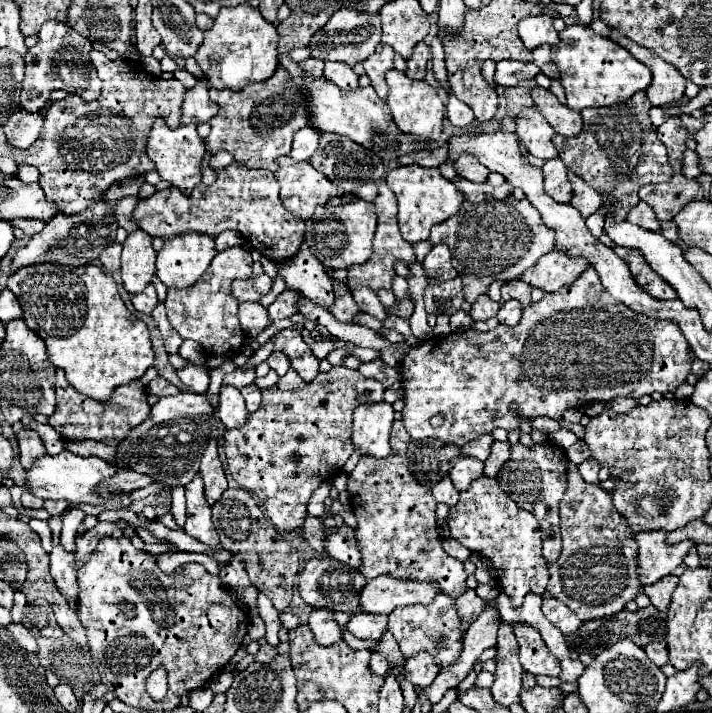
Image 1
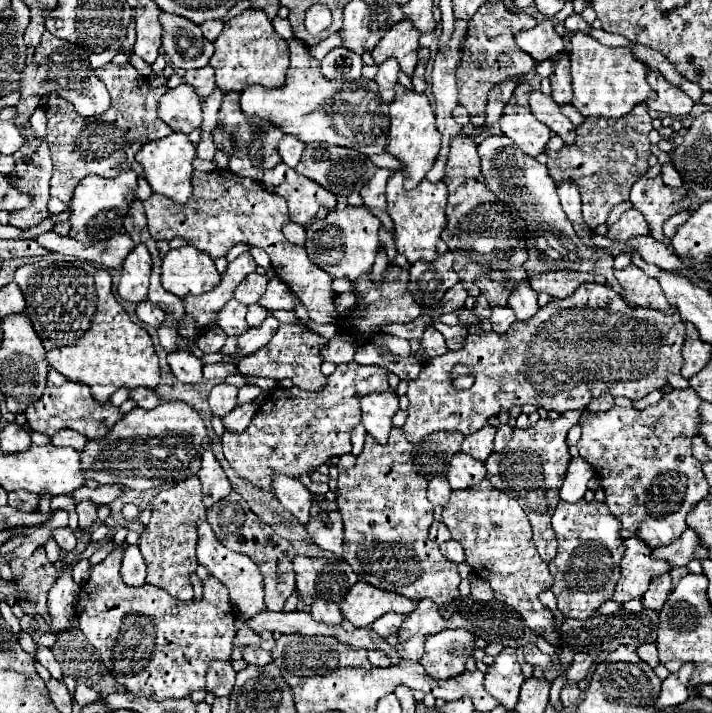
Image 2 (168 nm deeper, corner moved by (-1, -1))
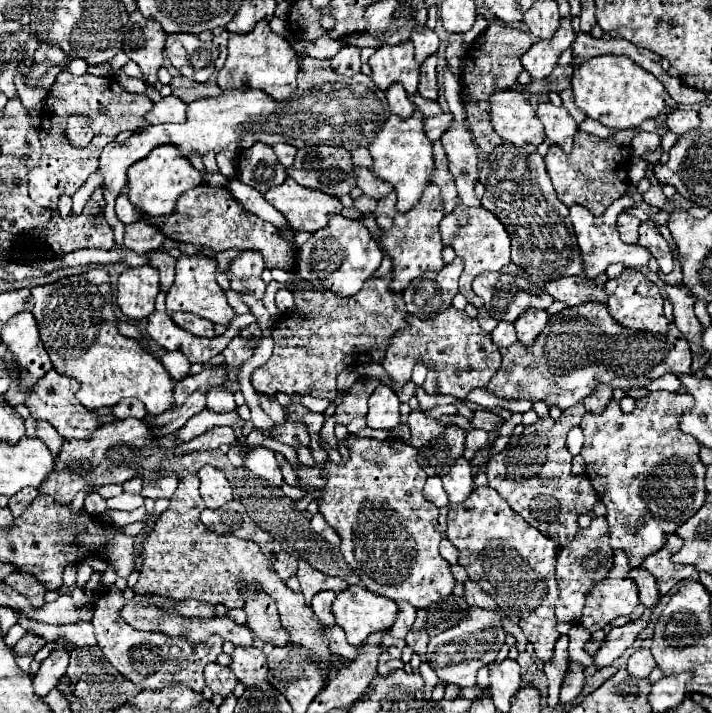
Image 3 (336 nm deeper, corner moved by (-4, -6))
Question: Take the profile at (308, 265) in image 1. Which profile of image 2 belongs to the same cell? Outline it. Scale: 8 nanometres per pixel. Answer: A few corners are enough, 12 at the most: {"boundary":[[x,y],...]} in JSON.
{"boundary":[[294,222],[282,228],[292,244],[304,246],[306,230]]}

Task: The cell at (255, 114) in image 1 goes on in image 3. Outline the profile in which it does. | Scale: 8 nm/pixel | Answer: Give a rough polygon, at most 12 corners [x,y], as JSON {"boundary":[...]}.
{"boundary":[[265,143],[239,151],[237,179],[265,193],[287,179]]}

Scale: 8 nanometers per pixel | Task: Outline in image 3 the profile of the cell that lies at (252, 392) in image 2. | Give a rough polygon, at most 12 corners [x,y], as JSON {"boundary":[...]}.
{"boundary":[[203,409],[175,435],[175,443],[191,441],[215,425],[231,425],[237,411],[217,415]]}

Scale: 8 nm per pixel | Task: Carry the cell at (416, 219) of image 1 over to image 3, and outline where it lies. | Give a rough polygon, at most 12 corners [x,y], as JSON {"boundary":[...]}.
{"boundary":[[427,185],[407,213],[395,193],[377,201],[381,249],[393,259],[393,293],[439,271],[443,203]]}

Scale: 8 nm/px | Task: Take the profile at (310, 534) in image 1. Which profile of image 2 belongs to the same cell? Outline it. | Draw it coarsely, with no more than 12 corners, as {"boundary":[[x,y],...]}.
{"boundary":[[276,478],[276,496],[294,518],[310,520],[310,492],[302,482]]}

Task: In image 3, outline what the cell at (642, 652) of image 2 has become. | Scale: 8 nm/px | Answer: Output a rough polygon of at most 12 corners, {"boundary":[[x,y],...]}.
{"boundary":[[639,649],[629,657],[627,671],[647,677],[655,667],[653,655]]}

